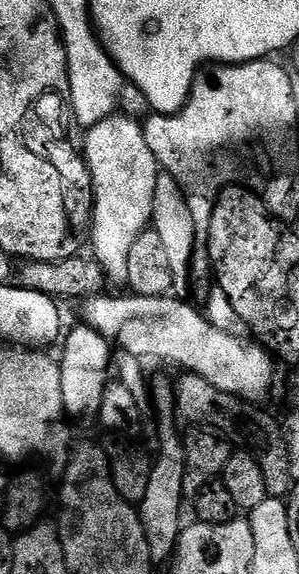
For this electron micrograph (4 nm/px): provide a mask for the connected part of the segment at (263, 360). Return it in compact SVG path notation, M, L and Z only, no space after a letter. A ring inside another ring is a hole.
M97 296L83 303L83 321L111 340L125 354L147 360L157 358L164 362L169 358L181 371L200 374L210 384L227 394L244 400L260 398L272 386L272 362L269 351L244 338L235 338L226 332L218 332L204 319L203 313L180 296L138 296L108 298ZM249 342L249 343L248 343ZM252 345L252 346L251 346Z

